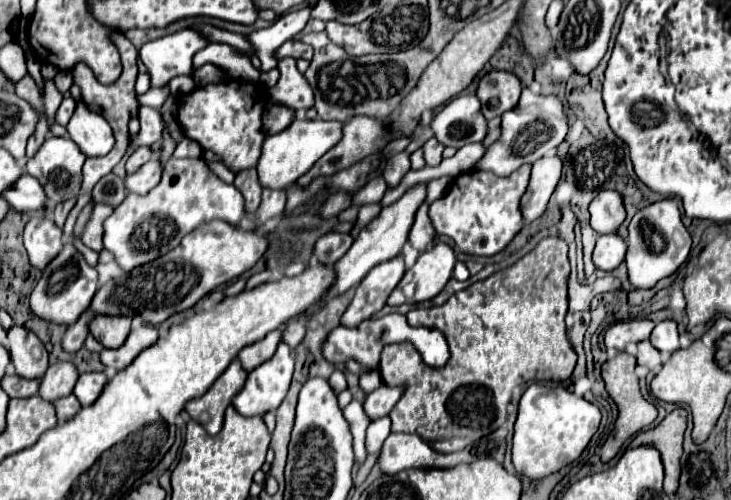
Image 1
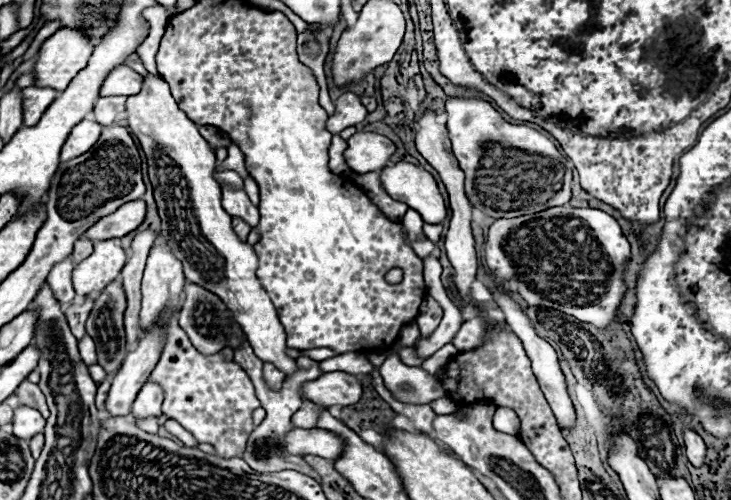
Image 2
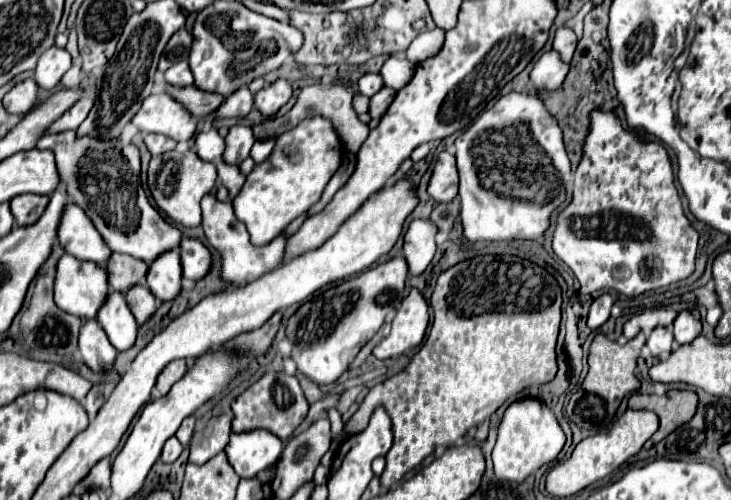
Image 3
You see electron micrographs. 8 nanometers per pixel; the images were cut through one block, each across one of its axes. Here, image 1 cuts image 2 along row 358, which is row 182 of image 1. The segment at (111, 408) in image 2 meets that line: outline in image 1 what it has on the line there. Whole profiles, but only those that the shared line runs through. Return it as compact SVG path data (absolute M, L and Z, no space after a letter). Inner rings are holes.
M152 158L150 162L146 162L142 168L138 168L134 174L128 174L128 192L134 192L134 194L146 194L150 188L154 188L158 184L162 176L162 164Z

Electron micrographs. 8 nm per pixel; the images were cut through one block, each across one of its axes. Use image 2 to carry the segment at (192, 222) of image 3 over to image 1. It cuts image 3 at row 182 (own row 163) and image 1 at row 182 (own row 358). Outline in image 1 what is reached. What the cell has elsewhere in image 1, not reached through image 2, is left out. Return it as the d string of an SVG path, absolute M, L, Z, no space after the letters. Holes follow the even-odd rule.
M294 120L284 132L266 136L266 142L262 144L262 158L258 158L258 176L260 184L272 190L282 190L290 184L294 184L302 174L306 174L316 160L320 160L330 148L334 148L342 138L342 122L332 120Z

